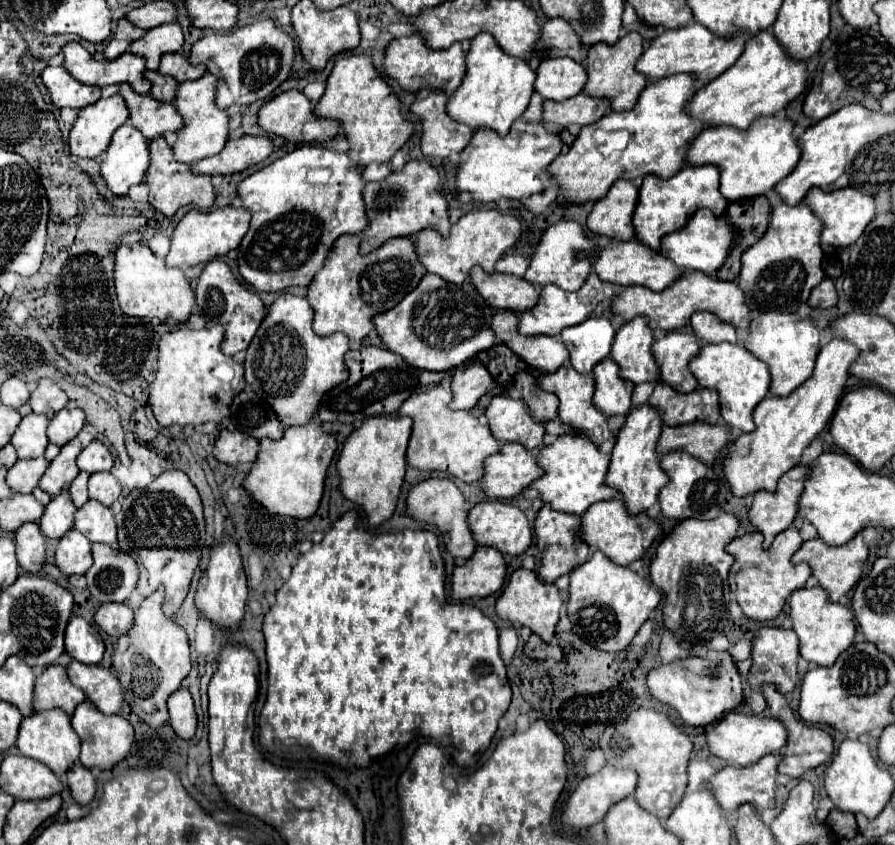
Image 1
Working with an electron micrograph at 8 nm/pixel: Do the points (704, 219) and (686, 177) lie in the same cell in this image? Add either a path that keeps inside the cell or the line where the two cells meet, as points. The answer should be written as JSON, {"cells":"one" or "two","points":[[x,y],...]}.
{"cells":"two","points":[[660,252],[662,239],[683,229],[696,214],[696,211],[708,208],[716,215],[725,214]]}

